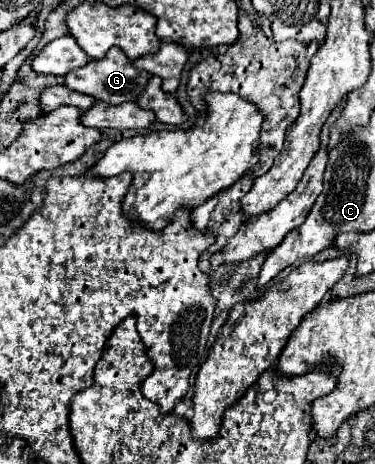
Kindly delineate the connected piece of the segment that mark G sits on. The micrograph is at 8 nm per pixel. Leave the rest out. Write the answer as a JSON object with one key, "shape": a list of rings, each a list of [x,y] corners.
{"shape":[[[111,48],[105,58],[101,60],[89,60],[83,68],[77,68],[73,72],[69,72],[65,76],[65,86],[93,96],[95,100],[103,100],[107,104],[123,104],[123,102],[135,102],[137,96],[143,92],[143,88],[147,86],[149,74],[145,70],[139,70],[131,64],[131,60],[119,50],[119,48]]]}

